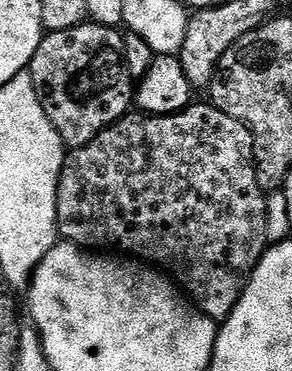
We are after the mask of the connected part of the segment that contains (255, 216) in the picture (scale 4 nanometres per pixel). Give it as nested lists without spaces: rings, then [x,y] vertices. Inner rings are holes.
[[[208,102],[205,104],[193,103],[180,112],[173,112],[171,116],[129,114],[123,120],[117,120],[116,123],[101,130],[86,146],[73,148],[67,153],[64,169],[60,175],[58,202],[56,203],[56,223],[59,235],[65,241],[81,245],[88,250],[108,250],[111,249],[108,248],[111,244],[117,244],[124,251],[121,253],[131,254],[141,261],[151,262],[171,273],[178,281],[179,287],[210,319],[217,322],[227,320],[228,315],[234,310],[234,306],[238,306],[240,295],[244,293],[244,287],[247,286],[252,271],[258,266],[258,262],[270,244],[267,238],[268,197],[266,190],[256,177],[256,159],[252,153],[252,138],[252,129],[243,120],[236,119],[228,112],[223,112]]]

